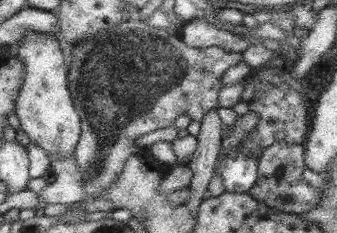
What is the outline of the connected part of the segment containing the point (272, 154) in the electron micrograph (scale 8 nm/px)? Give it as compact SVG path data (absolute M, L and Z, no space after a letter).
M275 142L261 150L257 161L259 163L259 177L249 194L253 199L263 202L270 209L281 212L305 214L313 209L320 199L320 188L311 187L303 178L304 172L304 147L302 144L289 145L285 142Z

